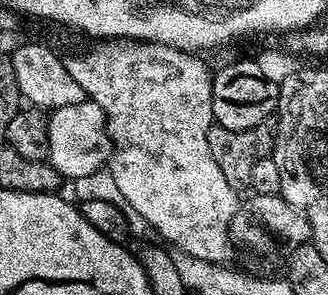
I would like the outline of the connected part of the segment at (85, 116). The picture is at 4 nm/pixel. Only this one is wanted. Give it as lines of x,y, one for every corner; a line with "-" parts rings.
90,101
78,104
66,104
66,108
58,108
47,115
48,123
48,153
46,161
59,172
61,179
75,180
82,176
97,173
107,163
110,157
110,139
108,136
108,123
104,121
102,108

